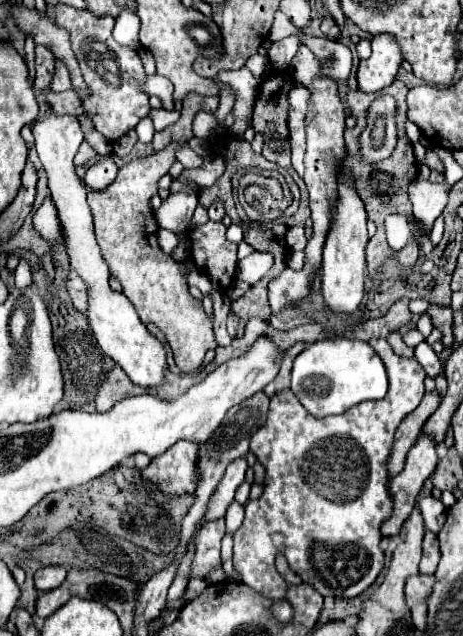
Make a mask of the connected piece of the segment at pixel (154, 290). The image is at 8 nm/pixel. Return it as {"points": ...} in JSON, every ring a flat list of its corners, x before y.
{"points":[[192,138,188,142,172,142,152,156,130,160,120,168,118,178,108,188,92,190,86,186,86,190,94,216,94,236,110,274,120,280,122,292,134,304,140,320,144,324,152,322,164,332,178,368,190,374,202,366,204,354,210,348,218,348,218,344,214,340,212,320,202,310,202,302,190,296,180,264,158,246,160,228,150,206,150,198,158,192,158,180,168,174,170,166,176,162,176,150,182,146,190,146,202,158,212,154,212,144,208,140]]}

